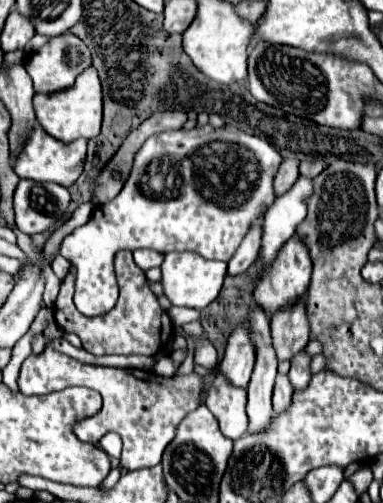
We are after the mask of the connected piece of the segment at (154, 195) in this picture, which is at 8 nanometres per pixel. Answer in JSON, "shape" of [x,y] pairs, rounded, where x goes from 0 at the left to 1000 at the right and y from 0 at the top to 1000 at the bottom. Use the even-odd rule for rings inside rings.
{"shape":[[[548,249],[538,252],[507,252],[501,260],[480,260],[480,256],[465,256],[465,260],[428,260],[418,268],[402,268],[392,272],[371,296],[355,304],[350,312],[350,336],[324,368],[324,376],[308,384],[303,396],[292,396],[287,404],[277,408],[261,408],[240,419],[240,431],[225,447],[193,455],[162,483],[162,511],[172,511],[183,519],[183,527],[198,535],[198,583],[193,583],[193,602],[204,610],[209,622],[219,626],[272,626],[282,622],[298,606],[303,606],[303,594],[308,594],[308,567],[303,567],[303,551],[298,551],[298,507],[313,499],[313,495],[402,495],[413,503],[444,503],[444,499],[512,499],[522,503],[527,511],[538,515],[574,515],[574,519],[601,519],[606,507],[616,503],[621,487],[632,483],[632,471],[642,471],[642,463],[653,459],[653,447],[715,404],[721,388],[715,388],[715,348],[726,344],[726,332],[736,324],[736,312],[726,308],[726,300],[689,276],[679,272],[663,272],[663,268],[648,268],[616,252],[580,252],[580,256],[559,256]],[[392,348],[433,348],[433,372],[397,372],[397,360],[392,360]]]}

